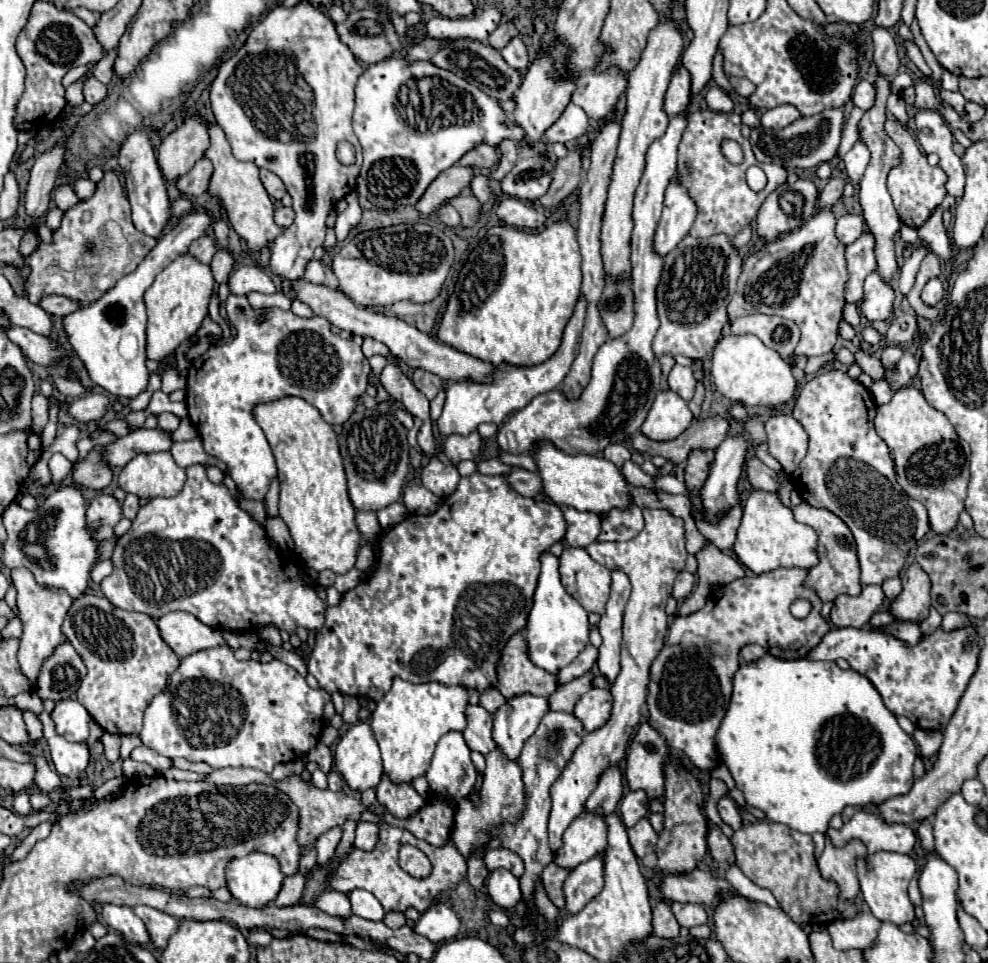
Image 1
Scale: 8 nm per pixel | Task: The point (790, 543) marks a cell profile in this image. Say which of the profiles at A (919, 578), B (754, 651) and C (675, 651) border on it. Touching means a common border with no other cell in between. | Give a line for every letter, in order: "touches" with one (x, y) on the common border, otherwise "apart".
A: apart
B: apart
C: touches (778, 567)

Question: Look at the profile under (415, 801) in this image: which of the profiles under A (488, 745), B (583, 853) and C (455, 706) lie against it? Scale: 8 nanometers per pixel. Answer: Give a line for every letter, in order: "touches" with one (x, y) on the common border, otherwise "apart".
A: apart
B: apart
C: touches (393, 780)

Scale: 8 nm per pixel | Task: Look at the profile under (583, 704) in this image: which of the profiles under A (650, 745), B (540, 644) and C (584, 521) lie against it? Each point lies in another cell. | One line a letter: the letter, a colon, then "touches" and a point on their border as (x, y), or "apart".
A: apart
B: apart
C: apart

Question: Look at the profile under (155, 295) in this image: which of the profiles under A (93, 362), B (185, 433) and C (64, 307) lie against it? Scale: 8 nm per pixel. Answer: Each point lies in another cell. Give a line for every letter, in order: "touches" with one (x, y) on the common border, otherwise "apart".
A: touches (145, 304)
B: apart
C: apart

